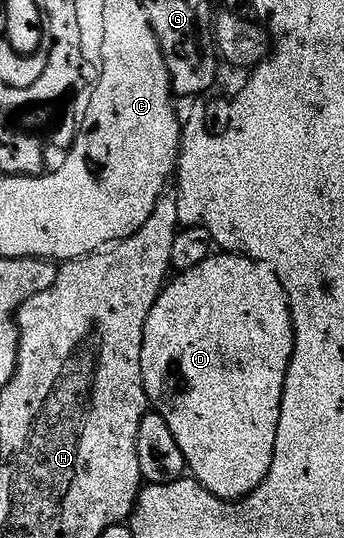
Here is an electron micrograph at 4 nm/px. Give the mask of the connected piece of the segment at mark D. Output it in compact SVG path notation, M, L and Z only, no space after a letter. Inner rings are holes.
M235 254L208 256L206 262L194 266L194 270L173 275L165 283L159 298L154 302L154 310L150 310L150 318L146 318L146 330L142 342L142 378L148 403L162 418L166 418L166 426L170 426L170 434L174 434L174 442L178 442L178 450L182 450L184 463L191 479L197 480L206 490L210 490L210 494L223 500L242 500L266 478L270 470L270 462L274 462L274 442L278 438L278 418L282 406L282 394L286 386L286 370L294 354L295 337L288 293L282 282L269 264L260 264L248 256Z

